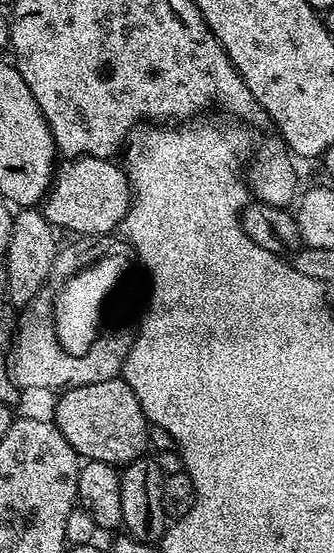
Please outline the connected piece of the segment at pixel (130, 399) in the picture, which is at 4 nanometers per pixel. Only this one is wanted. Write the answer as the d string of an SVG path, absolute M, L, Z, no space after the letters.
M122 377L67 388L58 396L53 421L61 436L65 436L65 440L69 440L71 447L79 453L80 459L122 468L144 457L146 450L143 449L149 446L149 423L133 388L129 388Z

